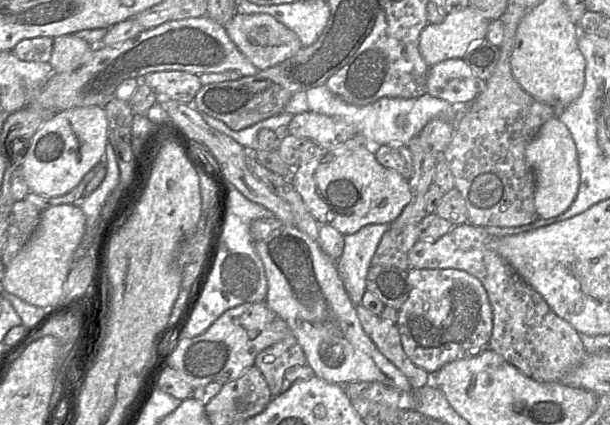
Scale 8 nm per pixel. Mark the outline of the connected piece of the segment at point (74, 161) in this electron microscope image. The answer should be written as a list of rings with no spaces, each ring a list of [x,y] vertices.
[[[103,106],[72,108],[53,114],[33,135],[22,165],[29,190],[47,196],[63,196],[100,162],[108,143],[108,120]]]

